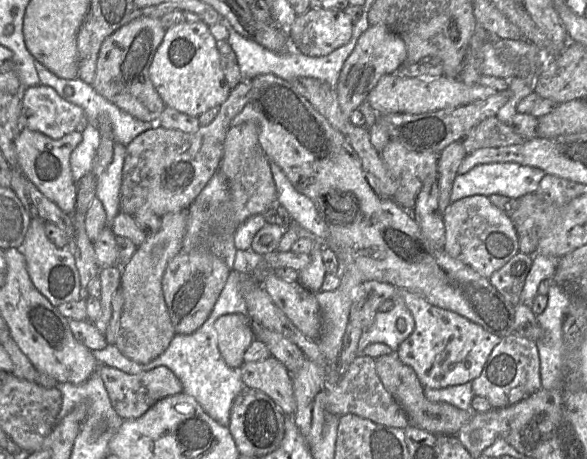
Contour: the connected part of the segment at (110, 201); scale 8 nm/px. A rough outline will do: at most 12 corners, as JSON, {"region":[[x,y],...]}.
{"region":[[126,146],[113,156],[96,181],[95,197],[110,228],[119,213]]}

